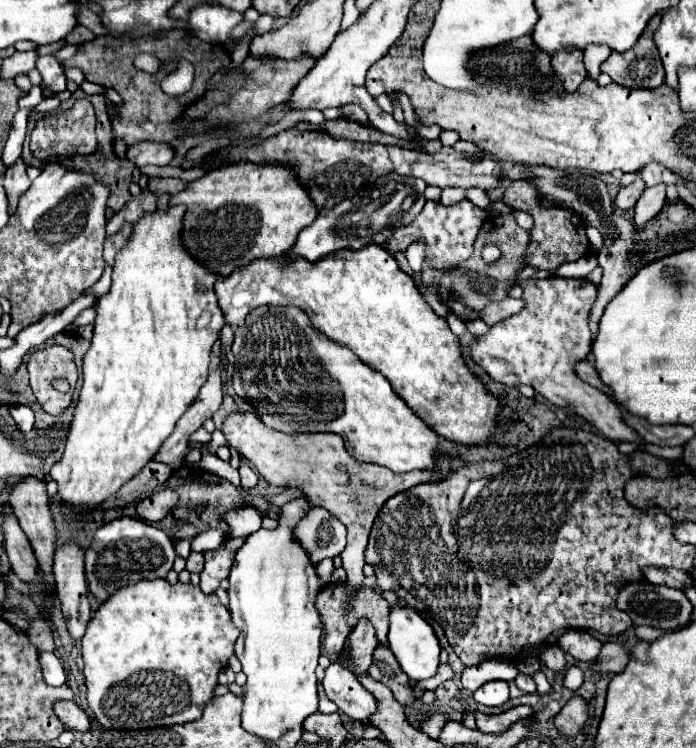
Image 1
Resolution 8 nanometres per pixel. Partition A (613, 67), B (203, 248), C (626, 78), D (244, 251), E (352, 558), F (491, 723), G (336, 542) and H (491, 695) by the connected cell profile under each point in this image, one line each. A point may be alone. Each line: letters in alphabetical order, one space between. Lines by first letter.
A C
B D
E
F
G
H

